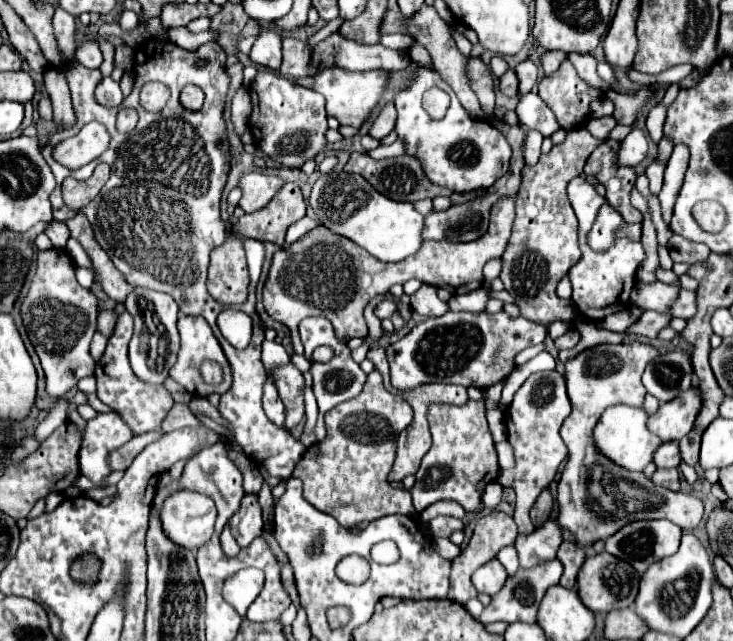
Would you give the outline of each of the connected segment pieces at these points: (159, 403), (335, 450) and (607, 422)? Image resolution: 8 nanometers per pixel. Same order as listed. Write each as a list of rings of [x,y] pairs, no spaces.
[[[124,311],[116,321],[114,333],[108,339],[104,355],[96,363],[94,377],[98,381],[98,397],[124,419],[124,423],[132,429],[132,435],[142,435],[142,433],[156,430],[161,426],[170,407],[174,405],[174,401],[166,389],[152,387],[150,383],[146,383],[134,375],[134,371],[128,363],[130,337],[132,337],[132,317],[130,317],[130,313]]]
[[[372,371],[358,397],[354,397],[342,405],[336,405],[334,409],[330,409],[330,413],[326,413],[326,431],[328,431],[326,439],[308,447],[304,457],[296,465],[292,475],[302,479],[304,499],[308,503],[312,503],[316,509],[336,517],[336,521],[342,527],[352,527],[362,521],[374,521],[378,517],[394,515],[394,513],[414,517],[416,511],[412,507],[410,491],[390,487],[390,483],[388,483],[388,473],[392,469],[394,455],[396,455],[398,435],[402,429],[406,429],[410,425],[410,421],[412,421],[412,407],[402,397],[388,393],[382,383],[382,375],[378,371]]]
[[[614,405],[600,415],[594,427],[594,433],[592,433],[594,447],[598,449],[598,453],[608,457],[612,463],[622,465],[628,471],[644,471],[644,467],[652,461],[654,451],[662,443],[658,437],[654,437],[646,429],[646,421],[648,421],[648,415],[644,413],[644,409],[628,407],[628,405]]]

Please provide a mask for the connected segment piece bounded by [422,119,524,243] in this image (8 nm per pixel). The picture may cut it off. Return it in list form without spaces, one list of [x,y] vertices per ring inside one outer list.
[[[496,119],[494,121],[494,127],[502,131],[502,135],[508,139],[510,147],[514,149],[514,155],[512,155],[512,163],[510,163],[510,171],[496,183],[492,185],[482,197],[476,197],[464,205],[454,205],[450,207],[448,211],[442,211],[442,213],[430,213],[426,219],[424,219],[424,229],[422,229],[422,237],[424,239],[434,239],[434,241],[452,241],[452,243],[458,243],[458,241],[474,241],[474,239],[480,239],[486,231],[488,231],[488,219],[490,219],[490,207],[494,205],[494,201],[506,193],[516,193],[518,187],[520,187],[520,171],[522,171],[522,163],[524,163],[524,155],[522,155],[522,141],[524,141],[524,129],[518,125],[518,127],[510,127],[506,125],[504,121]]]

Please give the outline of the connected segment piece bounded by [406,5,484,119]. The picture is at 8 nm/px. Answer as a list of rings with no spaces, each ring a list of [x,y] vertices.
[[[424,5],[424,7],[420,9],[420,13],[416,13],[414,17],[410,17],[410,19],[406,19],[406,21],[408,21],[408,33],[412,33],[412,35],[416,37],[416,41],[422,43],[422,45],[428,49],[428,53],[430,53],[430,57],[432,57],[432,63],[434,63],[434,67],[436,67],[436,71],[438,71],[438,75],[452,87],[452,91],[454,91],[456,97],[460,99],[462,107],[464,107],[472,117],[484,119],[484,113],[482,113],[482,109],[480,109],[480,103],[478,103],[478,99],[476,99],[476,95],[472,93],[470,83],[468,83],[468,75],[466,75],[468,59],[458,51],[458,47],[456,47],[456,43],[454,43],[454,39],[452,39],[452,35],[450,35],[450,25],[448,25],[444,19],[440,19],[440,15],[436,13],[434,7],[428,7],[428,5]]]

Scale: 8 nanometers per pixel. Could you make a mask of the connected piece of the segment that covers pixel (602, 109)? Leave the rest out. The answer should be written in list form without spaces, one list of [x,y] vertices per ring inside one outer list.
[[[604,95],[602,101],[594,101],[594,105],[590,105],[590,111],[592,111],[592,117],[604,117],[604,115],[612,115],[614,105],[612,105],[612,101]]]

